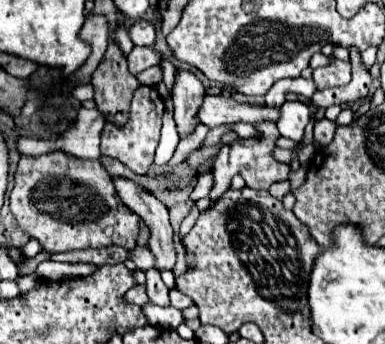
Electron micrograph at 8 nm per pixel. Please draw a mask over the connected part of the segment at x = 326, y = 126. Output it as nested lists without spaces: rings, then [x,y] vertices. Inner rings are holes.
[[[326,118],[314,122],[314,145],[317,149],[326,147],[333,140],[336,123]]]

